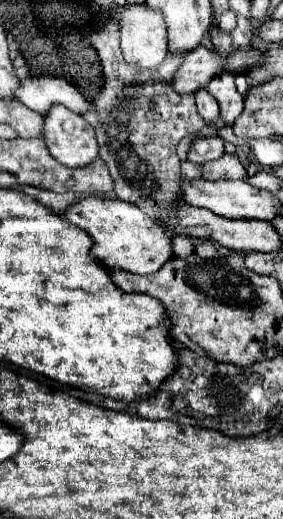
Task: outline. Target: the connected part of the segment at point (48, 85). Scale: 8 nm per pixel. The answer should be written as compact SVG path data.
M54 77L22 79L16 91L16 99L40 115L48 113L52 105L64 105L78 115L96 111L96 105L88 101L74 85L66 83L64 79L54 79Z

